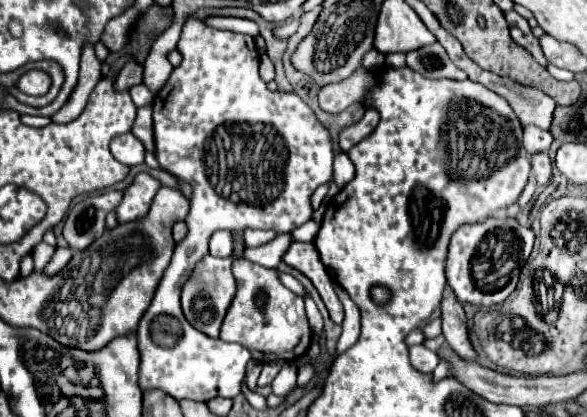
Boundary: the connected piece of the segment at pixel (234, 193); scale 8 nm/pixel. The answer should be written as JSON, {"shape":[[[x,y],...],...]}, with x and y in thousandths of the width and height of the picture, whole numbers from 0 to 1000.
{"shape":[[[320,46],[310,89],[303,98],[310,151],[293,170],[286,199],[262,233],[262,372],[273,405],[327,444],[324,511],[317,516],[320,564],[300,588],[296,616],[279,650],[269,698],[249,741],[235,779],[235,832],[239,832],[239,928],[273,933],[296,957],[358,962],[365,952],[402,952],[419,904],[419,871],[426,842],[402,823],[378,813],[358,813],[334,794],[310,755],[307,698],[313,674],[327,659],[327,645],[341,616],[351,612],[354,573],[371,549],[405,554],[416,549],[467,549],[470,559],[494,559],[518,540],[532,520],[528,468],[545,444],[560,441],[552,487],[559,492],[578,460],[566,410],[566,333],[552,300],[538,285],[532,261],[504,228],[484,218],[460,218],[440,180],[440,122],[429,89],[361,70],[344,46]]]}

